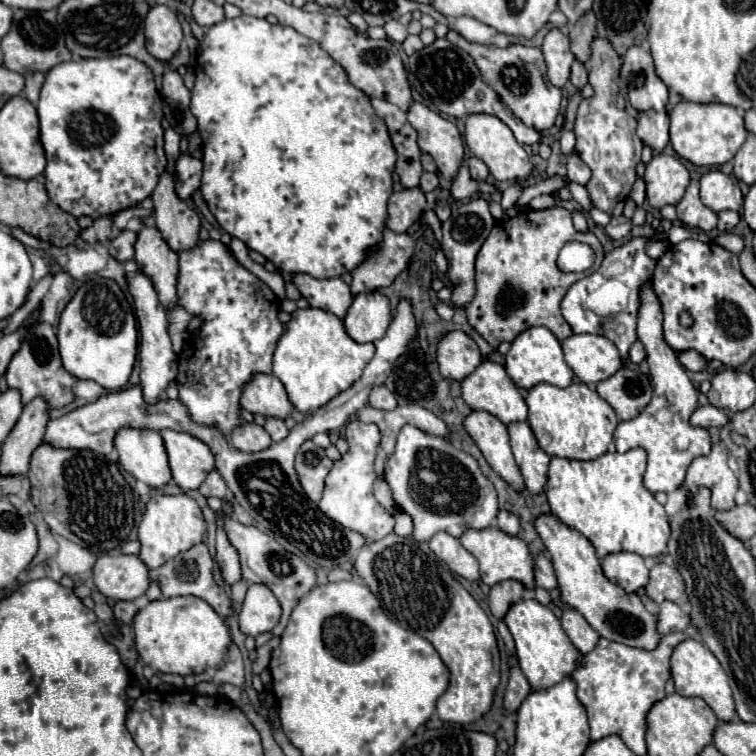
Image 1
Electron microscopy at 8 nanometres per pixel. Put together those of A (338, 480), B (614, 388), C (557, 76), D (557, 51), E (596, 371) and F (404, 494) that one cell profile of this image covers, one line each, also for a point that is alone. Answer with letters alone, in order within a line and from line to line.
A
B
C D
E
F

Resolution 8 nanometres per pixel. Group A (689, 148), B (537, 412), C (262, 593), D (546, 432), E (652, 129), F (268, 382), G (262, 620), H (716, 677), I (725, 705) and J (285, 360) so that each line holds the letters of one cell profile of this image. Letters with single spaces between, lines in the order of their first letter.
A
B D
C G
E
F
H I
J

